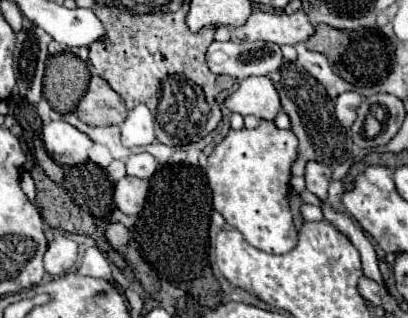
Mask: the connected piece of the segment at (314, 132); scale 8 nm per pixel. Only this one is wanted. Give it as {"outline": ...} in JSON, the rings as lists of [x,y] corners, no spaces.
{"outline":[[[285,62],[275,74],[269,74],[269,78],[273,80],[279,92],[283,110],[291,118],[293,124],[291,130],[299,138],[299,158],[291,168],[293,176],[303,176],[305,164],[311,160],[325,164],[329,168],[343,164],[343,160],[347,162],[351,156],[353,142],[351,138],[347,138],[347,130],[335,120],[335,112],[333,112],[335,102],[327,96],[327,90],[323,86],[317,88],[317,80],[311,78],[311,74],[307,74],[299,64],[293,62]]]}

